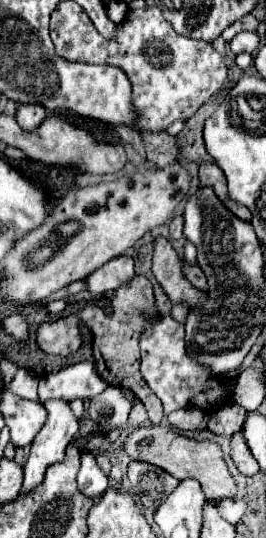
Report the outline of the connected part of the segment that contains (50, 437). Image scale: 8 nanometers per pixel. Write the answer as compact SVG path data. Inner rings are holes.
M52 399L44 401L42 405L48 411L48 419L32 441L30 457L24 465L24 485L20 493L28 493L40 485L46 467L64 459L66 447L78 431L78 419L74 417L68 401Z

